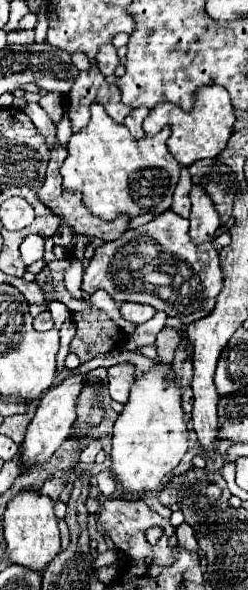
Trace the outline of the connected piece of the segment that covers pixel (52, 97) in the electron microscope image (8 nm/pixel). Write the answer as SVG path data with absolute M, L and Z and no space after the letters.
M47 92L47 94L41 96L39 104L41 104L43 110L51 116L51 120L53 120L55 124L59 124L61 116L63 116L63 112L65 112L63 106L61 106L61 96L59 96L57 92Z

